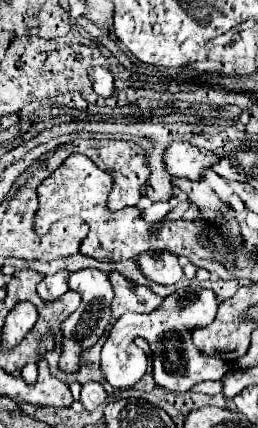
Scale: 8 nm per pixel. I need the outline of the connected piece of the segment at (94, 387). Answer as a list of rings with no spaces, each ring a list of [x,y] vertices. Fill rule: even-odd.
[[[87,382],[81,390],[81,402],[89,412],[95,410],[101,402],[105,402],[106,398],[107,393],[99,382]]]

